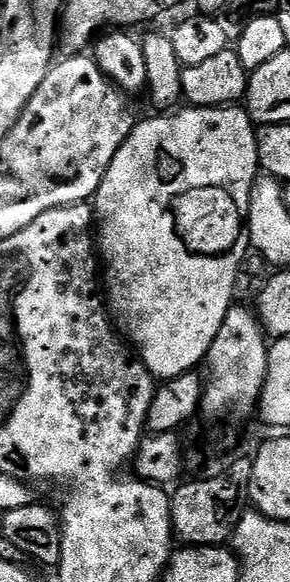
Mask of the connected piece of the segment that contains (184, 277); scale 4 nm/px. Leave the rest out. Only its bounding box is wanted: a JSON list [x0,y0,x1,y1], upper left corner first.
[93,105,261,380]

